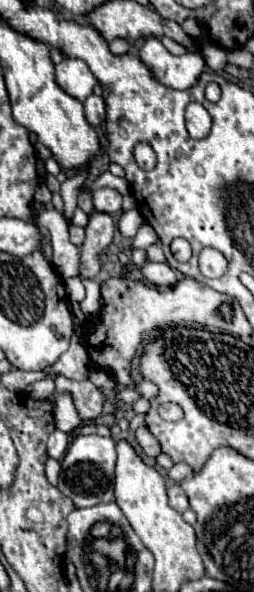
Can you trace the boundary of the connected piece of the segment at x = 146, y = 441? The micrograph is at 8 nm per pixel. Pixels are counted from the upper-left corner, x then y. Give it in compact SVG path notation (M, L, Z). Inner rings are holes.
M146 427L136 429L136 441L138 441L138 445L142 447L142 451L144 451L148 457L156 457L156 455L162 453L156 437L152 437L152 433L148 433Z

